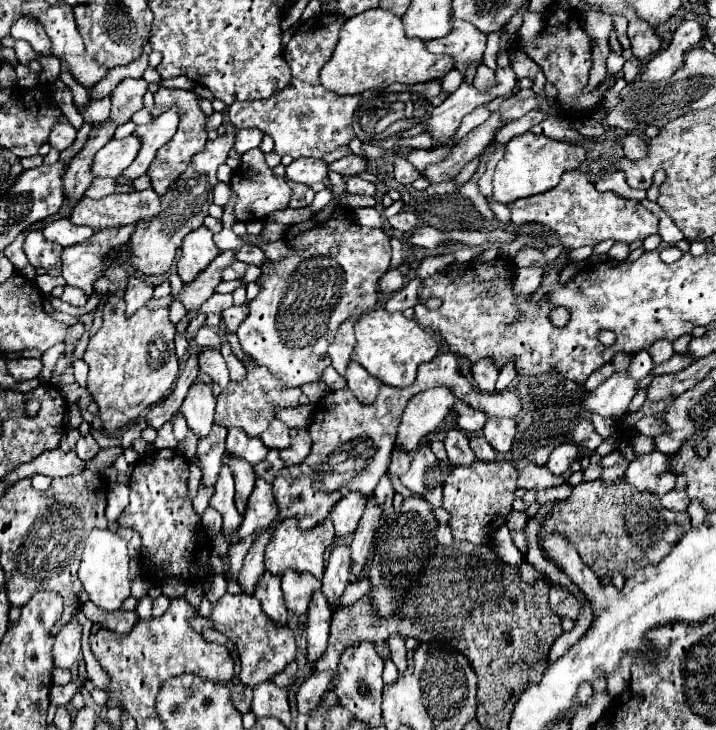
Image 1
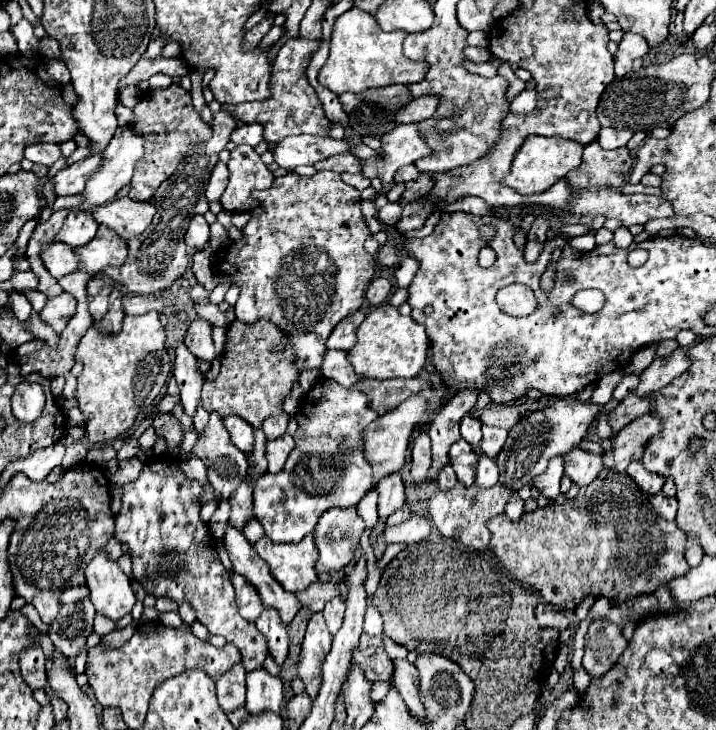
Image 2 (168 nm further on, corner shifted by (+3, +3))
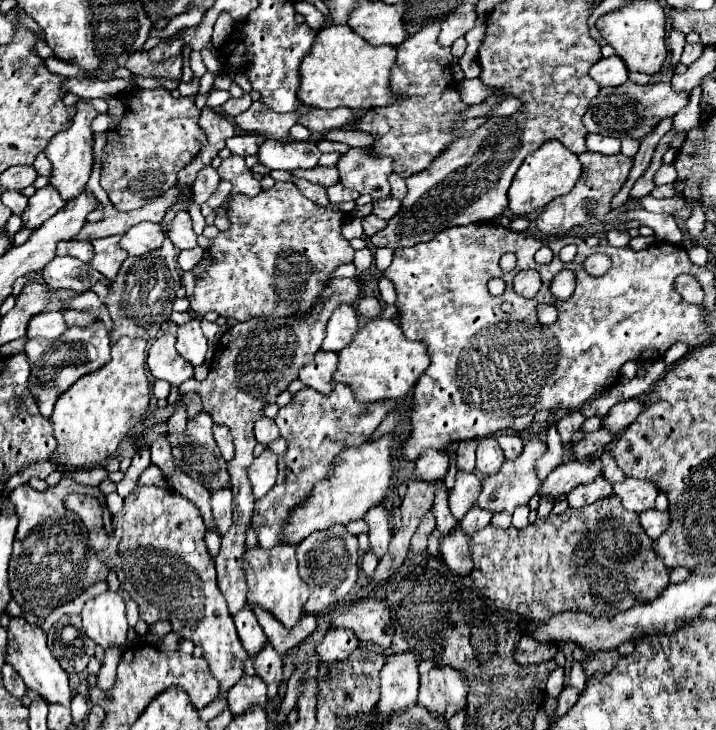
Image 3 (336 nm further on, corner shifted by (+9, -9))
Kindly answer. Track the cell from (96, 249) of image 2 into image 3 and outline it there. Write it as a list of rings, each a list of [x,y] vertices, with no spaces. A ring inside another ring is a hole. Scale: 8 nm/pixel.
[[[107,236],[101,240],[93,240],[93,248],[95,248],[95,256],[91,260],[91,266],[101,272],[107,280],[113,280],[123,264],[123,260],[127,258],[127,252],[119,246],[121,236]]]

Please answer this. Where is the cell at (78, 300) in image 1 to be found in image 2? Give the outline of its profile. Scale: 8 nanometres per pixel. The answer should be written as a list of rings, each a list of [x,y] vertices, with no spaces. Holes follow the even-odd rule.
[[[63,292],[57,298],[49,298],[41,314],[49,324],[61,324],[61,326],[53,326],[55,332],[63,332],[65,322],[75,314],[75,306],[77,306],[77,300],[71,294]]]

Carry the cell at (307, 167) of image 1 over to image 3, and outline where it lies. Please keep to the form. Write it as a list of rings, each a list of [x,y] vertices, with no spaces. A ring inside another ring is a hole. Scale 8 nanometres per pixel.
[[[265,140],[259,146],[259,162],[271,170],[315,168],[319,156],[321,152],[311,140]]]

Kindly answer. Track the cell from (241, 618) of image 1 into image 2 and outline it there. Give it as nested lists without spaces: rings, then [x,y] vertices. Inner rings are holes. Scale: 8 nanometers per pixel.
[[[163,456],[159,460],[149,460],[143,464],[139,478],[123,486],[123,504],[115,516],[115,536],[129,546],[133,576],[147,594],[157,598],[171,596],[177,604],[189,602],[197,612],[197,620],[205,624],[211,634],[219,634],[235,644],[245,670],[253,672],[263,668],[269,656],[267,640],[255,624],[245,620],[237,610],[235,590],[223,564],[217,560],[215,540],[209,526],[199,516],[199,494],[201,484],[185,476],[177,458]]]

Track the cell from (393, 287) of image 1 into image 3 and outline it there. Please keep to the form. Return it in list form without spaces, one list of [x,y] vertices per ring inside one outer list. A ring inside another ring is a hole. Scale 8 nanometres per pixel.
[[[361,298],[357,302],[357,310],[365,318],[377,318],[381,314],[381,302],[377,298]]]

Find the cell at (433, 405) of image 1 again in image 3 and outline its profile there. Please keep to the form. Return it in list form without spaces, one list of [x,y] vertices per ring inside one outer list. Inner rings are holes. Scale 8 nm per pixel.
[[[383,436],[379,442],[365,442],[357,448],[347,448],[341,452],[331,466],[331,476],[321,480],[307,496],[307,504],[299,504],[287,520],[287,532],[283,532],[283,544],[297,546],[299,540],[307,538],[311,532],[327,530],[331,524],[347,524],[351,520],[361,520],[369,508],[381,504],[389,480],[391,480],[391,438]]]

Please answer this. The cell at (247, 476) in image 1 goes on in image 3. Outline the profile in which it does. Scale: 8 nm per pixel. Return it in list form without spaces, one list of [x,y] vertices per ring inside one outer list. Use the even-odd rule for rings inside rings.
[[[201,412],[201,416],[187,420],[185,434],[167,434],[167,440],[171,444],[171,454],[173,454],[175,466],[181,472],[185,472],[187,476],[199,480],[201,484],[211,484],[211,492],[213,492],[213,490],[221,490],[221,488],[229,486],[229,472],[227,472],[227,462],[221,458],[219,446],[213,440],[211,426],[213,426],[211,416],[207,412]]]

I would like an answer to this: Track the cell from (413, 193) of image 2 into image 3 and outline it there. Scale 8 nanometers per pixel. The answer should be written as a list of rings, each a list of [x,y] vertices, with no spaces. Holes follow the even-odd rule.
[[[385,198],[385,200],[373,202],[373,214],[383,220],[389,220],[391,216],[395,216],[399,208],[401,208],[401,202],[397,198]]]

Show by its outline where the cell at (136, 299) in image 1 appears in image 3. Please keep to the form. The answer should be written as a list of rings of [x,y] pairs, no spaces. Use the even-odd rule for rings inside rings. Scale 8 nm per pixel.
[[[95,322],[87,328],[67,328],[59,340],[27,340],[25,354],[31,366],[29,390],[39,406],[39,412],[45,418],[51,418],[57,398],[67,392],[81,376],[103,368],[109,362],[109,350],[109,332],[105,330],[103,322]]]

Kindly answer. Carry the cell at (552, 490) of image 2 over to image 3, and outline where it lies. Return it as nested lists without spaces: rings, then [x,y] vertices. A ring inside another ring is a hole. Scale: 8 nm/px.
[[[593,458],[591,462],[583,462],[583,460],[565,462],[547,476],[547,480],[541,484],[541,494],[563,496],[579,484],[593,482],[597,476],[601,476],[601,472],[603,472],[603,464],[599,464],[599,458]]]

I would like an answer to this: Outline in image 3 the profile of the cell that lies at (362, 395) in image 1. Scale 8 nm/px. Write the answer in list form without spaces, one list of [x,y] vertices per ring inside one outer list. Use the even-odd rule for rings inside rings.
[[[319,348],[319,352],[315,352],[311,364],[305,364],[299,372],[299,380],[305,386],[315,388],[321,394],[331,392],[331,376],[337,368],[337,354],[335,352],[323,352]]]

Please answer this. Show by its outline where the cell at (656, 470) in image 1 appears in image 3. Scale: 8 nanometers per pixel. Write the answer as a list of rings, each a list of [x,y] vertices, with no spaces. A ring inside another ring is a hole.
[[[625,478],[621,484],[613,484],[613,488],[615,488],[615,494],[621,498],[623,508],[637,514],[653,508],[659,492],[655,484],[647,480],[635,480],[635,478]]]

